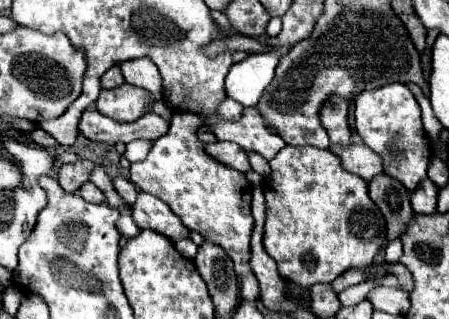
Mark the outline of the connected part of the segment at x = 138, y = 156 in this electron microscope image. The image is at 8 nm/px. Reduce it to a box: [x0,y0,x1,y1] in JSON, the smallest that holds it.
[125,141,151,163]

